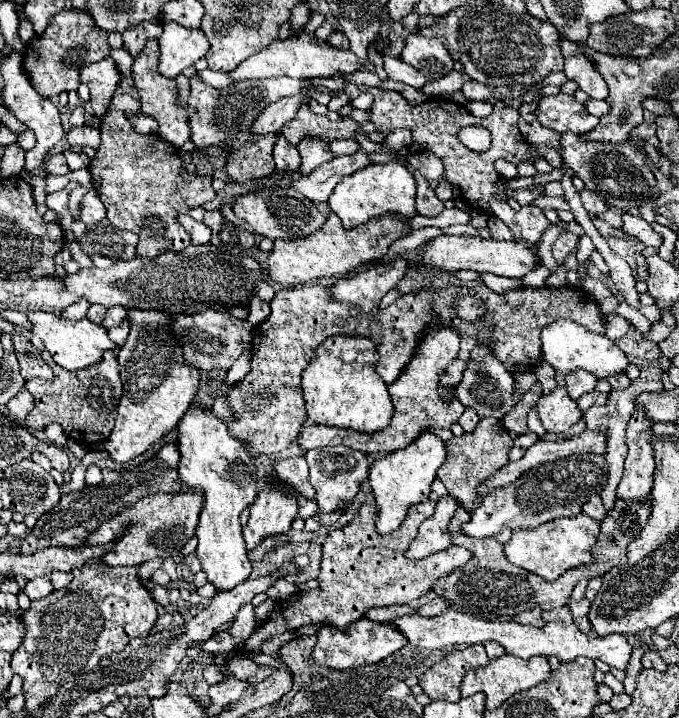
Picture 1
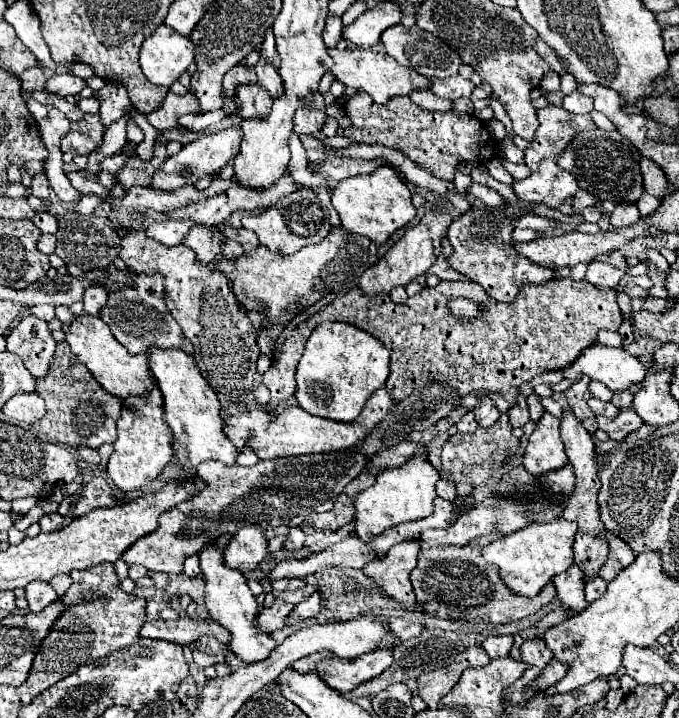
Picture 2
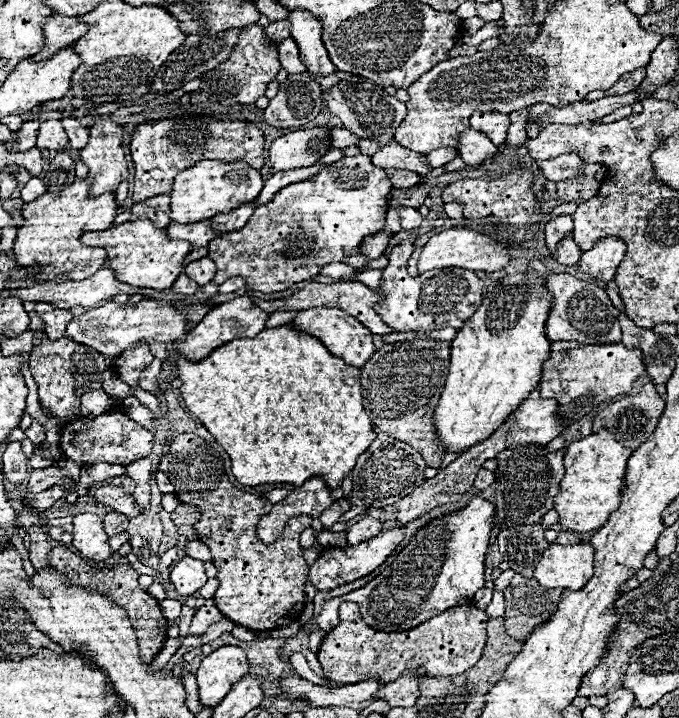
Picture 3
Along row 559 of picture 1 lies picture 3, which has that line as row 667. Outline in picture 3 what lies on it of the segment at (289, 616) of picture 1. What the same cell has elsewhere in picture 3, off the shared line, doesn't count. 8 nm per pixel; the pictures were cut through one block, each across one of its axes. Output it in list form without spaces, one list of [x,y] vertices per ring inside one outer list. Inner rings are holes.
[[[466,600],[412,630],[380,632],[362,620],[354,602],[344,602],[340,606],[340,624],[326,634],[318,658],[326,678],[340,684],[356,684],[368,678],[388,684],[410,666],[422,666],[428,676],[458,676],[478,662],[486,644],[486,622],[486,612]]]

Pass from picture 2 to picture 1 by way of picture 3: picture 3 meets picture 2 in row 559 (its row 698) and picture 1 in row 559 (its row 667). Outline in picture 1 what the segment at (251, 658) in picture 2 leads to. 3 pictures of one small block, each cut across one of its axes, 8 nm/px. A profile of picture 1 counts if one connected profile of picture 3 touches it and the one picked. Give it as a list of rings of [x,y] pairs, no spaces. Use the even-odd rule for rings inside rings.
[[[190,406],[180,420],[178,450],[182,454],[178,468],[180,480],[192,490],[202,490],[204,498],[200,522],[196,528],[196,554],[200,558],[202,570],[208,576],[208,582],[212,582],[218,590],[230,590],[236,584],[244,582],[252,572],[238,516],[256,500],[258,494],[254,460],[246,452],[244,444],[238,438],[230,436],[226,424],[200,406]]]

